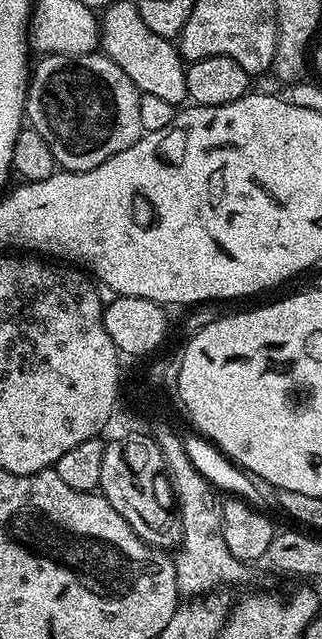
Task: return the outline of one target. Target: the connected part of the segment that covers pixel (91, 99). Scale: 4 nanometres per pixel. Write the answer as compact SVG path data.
M103 52L83 54L82 56L70 56L69 54L46 54L43 55L39 61L40 63L38 63L37 66L35 63L34 69L30 74L26 118L30 123L31 129L36 130L38 136L42 136L46 140L46 144L50 144L50 152L54 152L57 167L75 171L98 168L98 164L110 160L110 156L118 156L118 152L130 148L145 133L142 128L142 120L138 120L138 104L140 103L141 93L130 80L130 76L126 76L126 72L122 72L122 68L118 68L118 64L114 64L114 60L110 60L107 54Z

